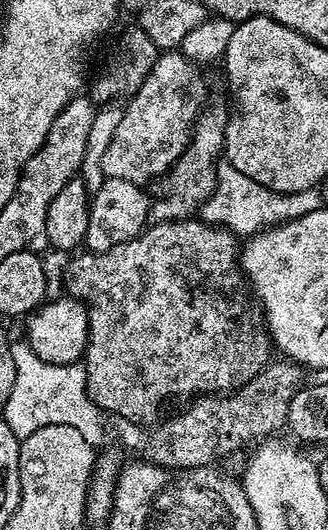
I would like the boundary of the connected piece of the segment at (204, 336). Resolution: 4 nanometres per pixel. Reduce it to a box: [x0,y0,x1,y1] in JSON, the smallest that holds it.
[65,217,271,424]

